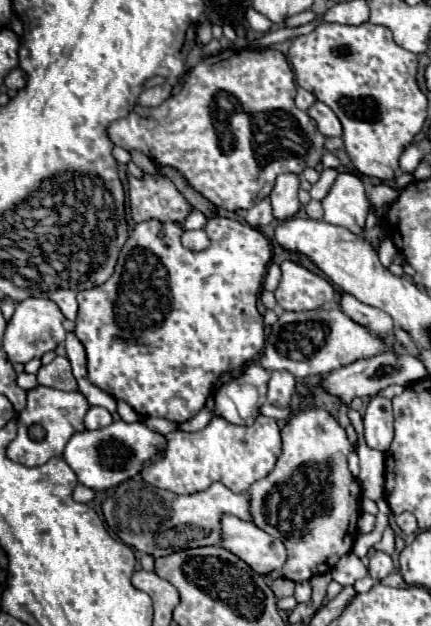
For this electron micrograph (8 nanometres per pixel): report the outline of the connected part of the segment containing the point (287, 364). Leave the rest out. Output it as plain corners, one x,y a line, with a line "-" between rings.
339,306
323,310
307,310
307,312
281,312
279,320
271,326
271,334
265,342
261,354
261,366
269,372
273,370
289,370
295,378
307,376
323,376
341,366
349,366
357,358
373,358
383,352
399,352
399,344
389,344
387,338
377,334
369,334
365,326
353,322

